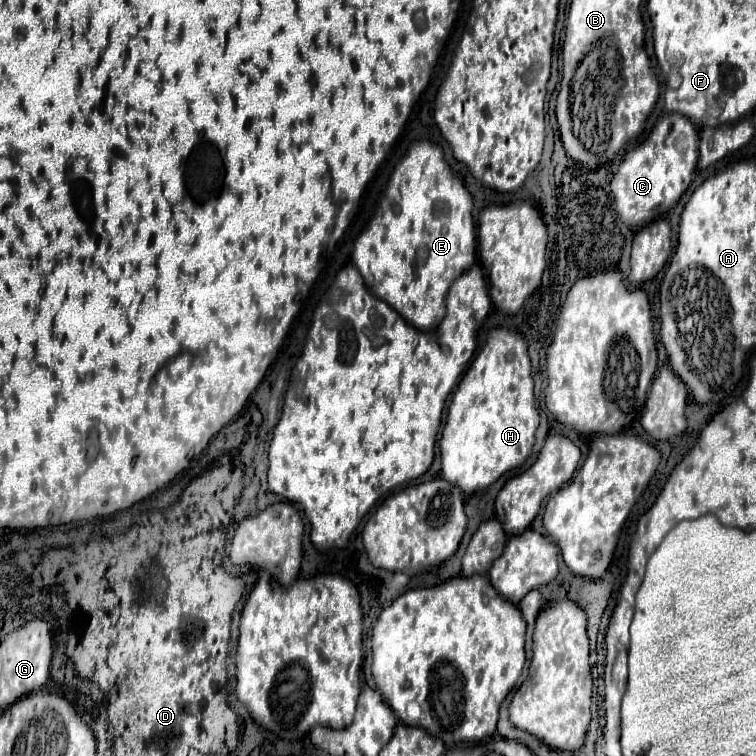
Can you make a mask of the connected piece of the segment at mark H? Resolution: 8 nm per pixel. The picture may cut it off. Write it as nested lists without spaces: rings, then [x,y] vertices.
[[[502,327],[490,331],[486,345],[478,351],[470,369],[464,373],[448,407],[448,417],[440,439],[442,479],[460,487],[464,493],[474,493],[478,489],[490,487],[510,469],[526,463],[526,459],[532,455],[534,433],[540,423],[540,415],[534,405],[534,379],[530,367],[526,339],[520,333]]]

